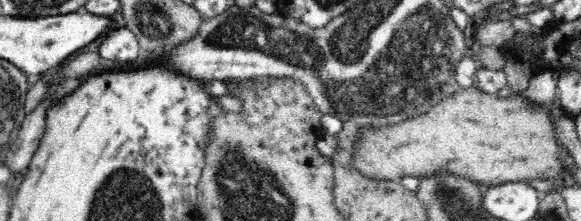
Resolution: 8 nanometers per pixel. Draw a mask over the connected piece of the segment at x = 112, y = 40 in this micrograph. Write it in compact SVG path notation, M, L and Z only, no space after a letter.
M126 27L110 30L99 48L105 61L130 62L142 55L139 40Z

